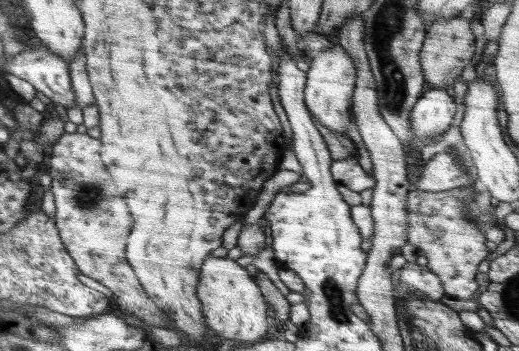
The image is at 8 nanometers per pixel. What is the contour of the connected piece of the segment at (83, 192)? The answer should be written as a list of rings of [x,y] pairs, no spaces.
[[[86,133],[62,135],[50,147],[44,163],[52,177],[51,193],[56,203],[55,225],[66,252],[72,257],[80,273],[92,277],[112,291],[123,314],[134,315],[150,326],[175,330],[172,322],[142,289],[140,282],[124,255],[126,237],[132,229],[132,215],[104,169],[102,155],[98,155],[100,140]]]

